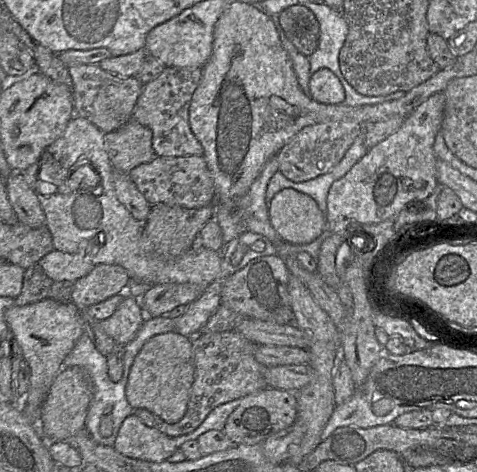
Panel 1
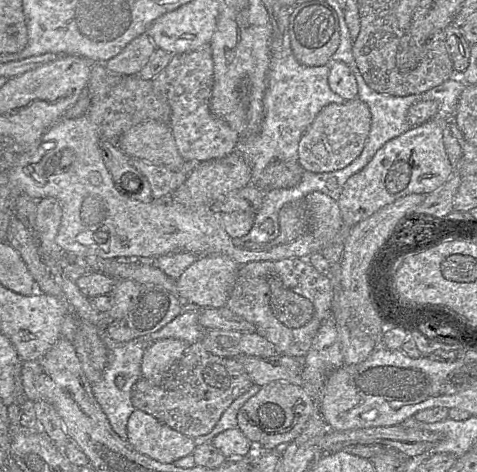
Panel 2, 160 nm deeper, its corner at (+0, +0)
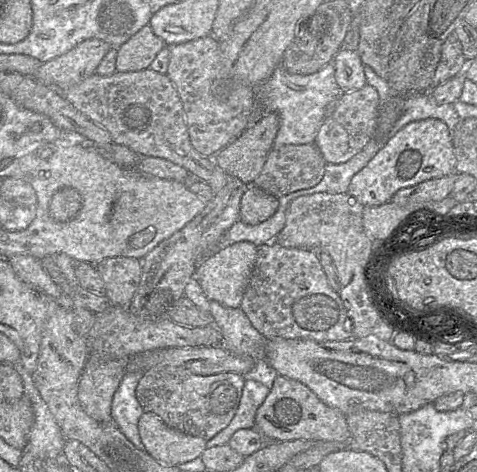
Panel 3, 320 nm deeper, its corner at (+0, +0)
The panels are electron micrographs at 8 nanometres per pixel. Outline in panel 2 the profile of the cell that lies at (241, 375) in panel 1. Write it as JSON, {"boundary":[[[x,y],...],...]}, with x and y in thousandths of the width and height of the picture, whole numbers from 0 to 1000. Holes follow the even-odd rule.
{"boundary":[[[415,722],[396,731],[333,807],[298,797],[277,822],[275,845],[285,867],[388,924],[409,928],[440,917],[472,869],[530,814],[495,758],[449,752],[430,739],[423,722]]]}

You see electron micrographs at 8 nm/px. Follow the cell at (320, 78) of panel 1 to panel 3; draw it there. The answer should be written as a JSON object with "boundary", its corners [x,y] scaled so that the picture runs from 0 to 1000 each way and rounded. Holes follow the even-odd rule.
{"boundary":[[[713,104],[698,123],[702,169],[715,197],[757,189],[767,178],[763,136],[748,108]]]}

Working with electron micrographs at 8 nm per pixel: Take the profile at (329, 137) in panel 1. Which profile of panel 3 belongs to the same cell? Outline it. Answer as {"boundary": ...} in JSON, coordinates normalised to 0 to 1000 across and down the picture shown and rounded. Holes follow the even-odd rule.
{"boundary":[[[774,178],[744,193],[717,197],[700,214],[700,233],[683,244],[658,299],[683,345],[723,345],[751,326],[788,288],[795,235],[792,195]]]}

